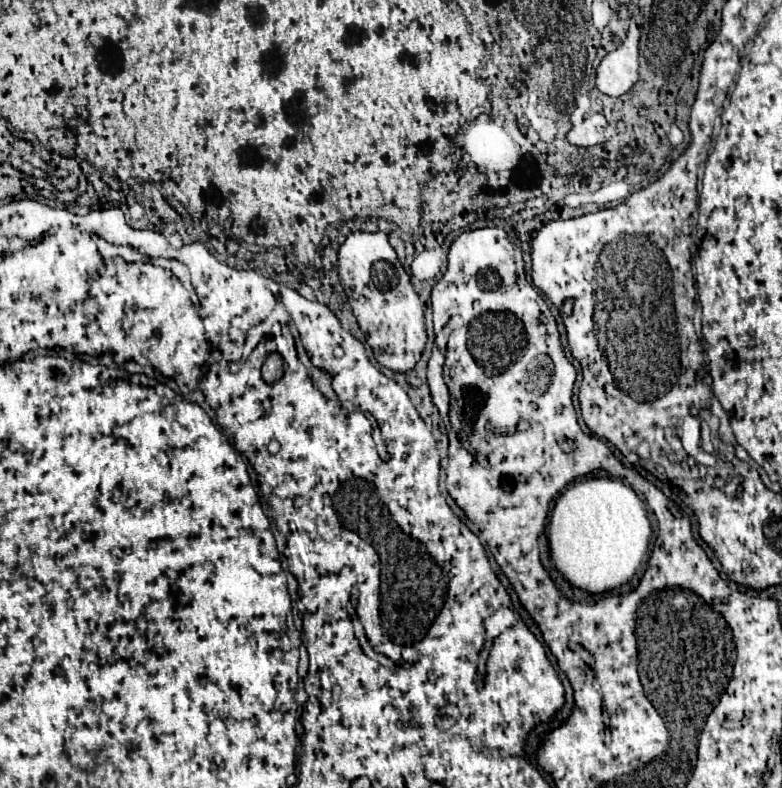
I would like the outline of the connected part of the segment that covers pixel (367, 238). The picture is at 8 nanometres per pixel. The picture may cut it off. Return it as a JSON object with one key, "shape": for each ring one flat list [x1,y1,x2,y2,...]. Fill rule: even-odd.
{"shape":[[384,232,348,234,338,250,338,276,376,360,394,372,412,370,426,346,424,310,388,236]]}

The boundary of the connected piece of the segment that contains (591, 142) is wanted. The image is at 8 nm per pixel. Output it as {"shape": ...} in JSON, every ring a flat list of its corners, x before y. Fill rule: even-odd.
{"shape":[[592,114,592,116,584,118,580,124,572,126,572,130,568,132,568,140,570,140,570,144,584,146,584,148,598,146,606,140,606,136,604,136,606,124,608,122,602,114]]}

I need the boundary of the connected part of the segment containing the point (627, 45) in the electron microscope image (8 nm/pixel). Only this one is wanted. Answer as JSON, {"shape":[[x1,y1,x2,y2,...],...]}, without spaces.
{"shape":[[632,22,624,44,602,58,596,70,596,86,600,92,608,96,622,96,638,82,640,26,640,22]]}

